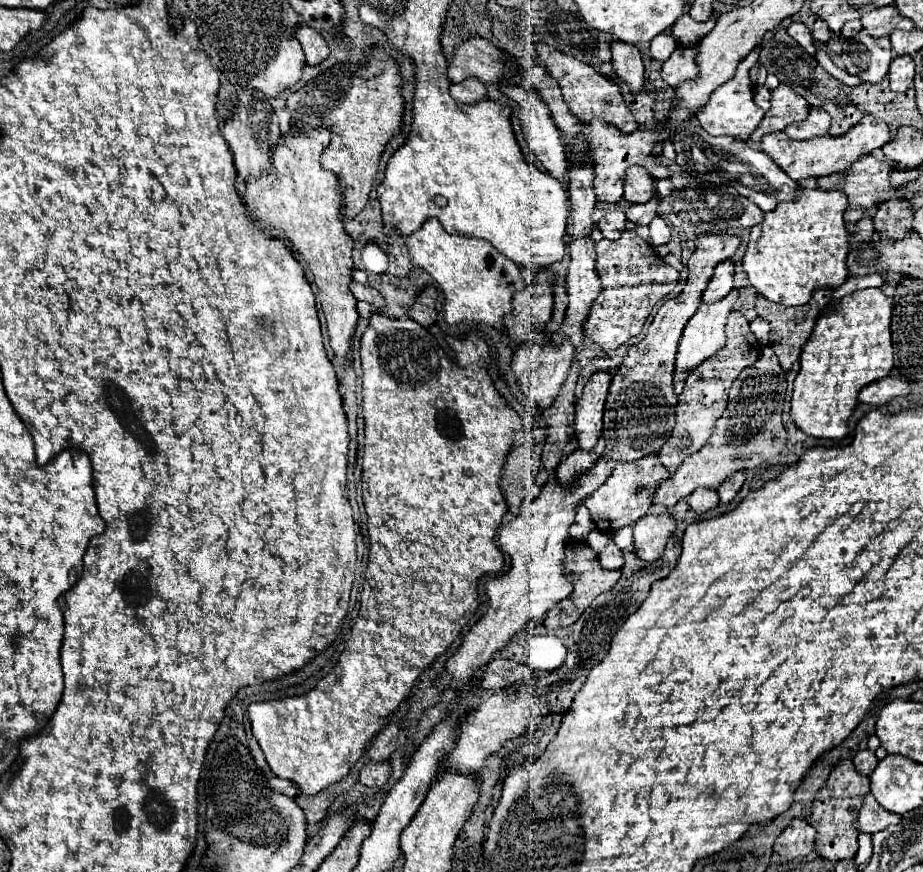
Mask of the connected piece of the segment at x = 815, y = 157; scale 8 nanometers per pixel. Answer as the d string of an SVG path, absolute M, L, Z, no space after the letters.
M863 116L859 124L855 124L851 130L847 130L841 136L817 136L811 140L791 140L785 132L773 132L761 140L761 150L769 154L793 180L803 180L809 176L831 176L847 172L853 162L857 162L861 156L871 154L875 148L883 148L891 140L889 126L873 116Z

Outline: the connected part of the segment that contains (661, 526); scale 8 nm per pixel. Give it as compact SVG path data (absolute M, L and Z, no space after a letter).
M659 514L659 516L643 516L635 528L635 552L641 560L655 562L663 550L667 540L673 536L677 528L677 520L671 514Z

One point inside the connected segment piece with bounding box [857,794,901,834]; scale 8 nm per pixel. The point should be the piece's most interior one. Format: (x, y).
(873, 818)

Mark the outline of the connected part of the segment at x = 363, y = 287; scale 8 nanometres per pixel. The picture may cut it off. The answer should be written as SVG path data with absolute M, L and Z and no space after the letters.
M351 282L351 292L353 292L353 296L357 298L357 300L365 300L365 302L369 302L371 306L375 306L375 308L379 308L379 310L383 310L385 308L385 300L383 300L383 296L373 288L373 286L369 286L369 284L361 284L361 282Z

